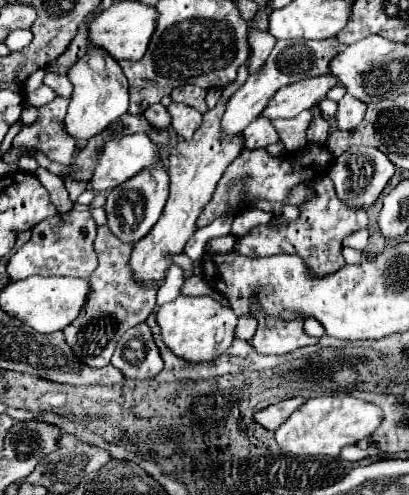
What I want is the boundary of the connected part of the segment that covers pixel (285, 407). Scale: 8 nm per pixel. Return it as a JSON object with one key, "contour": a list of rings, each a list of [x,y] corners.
{"contour":[[[292,397],[292,399],[286,399],[286,401],[280,401],[276,405],[270,405],[258,413],[254,413],[254,421],[260,423],[264,429],[268,431],[274,431],[278,429],[278,425],[282,425],[284,417],[290,415],[294,409],[298,409],[298,405],[302,405],[306,399],[302,397]]]}

